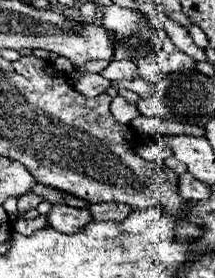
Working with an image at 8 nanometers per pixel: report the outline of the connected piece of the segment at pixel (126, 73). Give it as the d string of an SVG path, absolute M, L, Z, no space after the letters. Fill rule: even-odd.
M110 61L110 65L100 71L100 75L110 79L110 81L138 79L138 71L136 71L136 65L132 61Z

